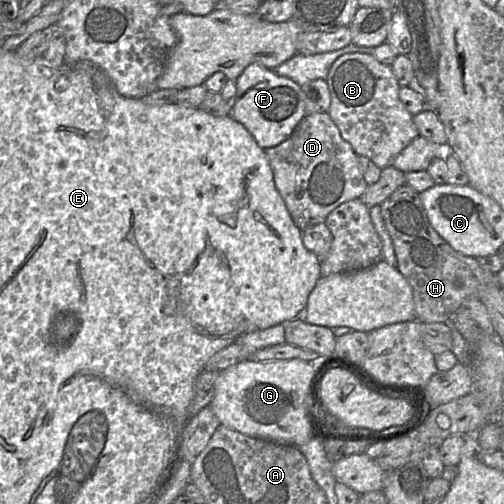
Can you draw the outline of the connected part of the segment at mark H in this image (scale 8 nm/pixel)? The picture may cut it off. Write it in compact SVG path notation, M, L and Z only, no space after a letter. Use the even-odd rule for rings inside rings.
M409 185L397 188L381 205L381 216L391 237L397 258L397 269L412 287L415 320L421 323L448 323L467 298L478 298L479 286L500 286L496 274L484 269L476 258L454 250L431 226L419 193Z

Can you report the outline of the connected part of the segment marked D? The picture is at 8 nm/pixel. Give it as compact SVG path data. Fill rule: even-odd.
M328 112L307 114L291 136L281 144L264 150L273 171L274 184L301 231L324 222L331 211L344 202L361 198L369 186L361 172L358 155L345 141Z

